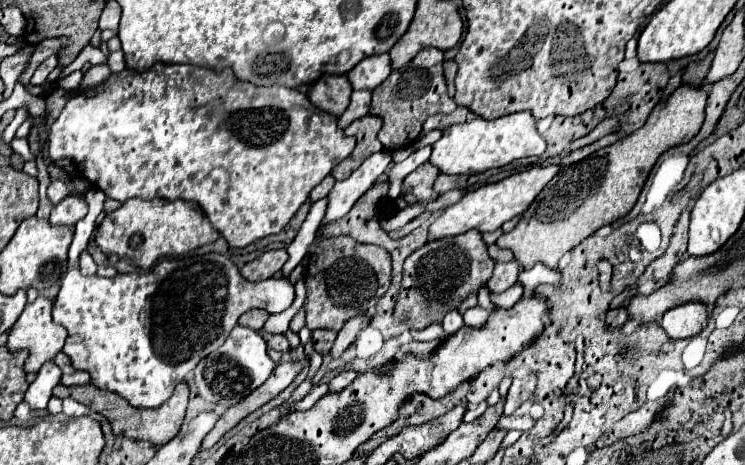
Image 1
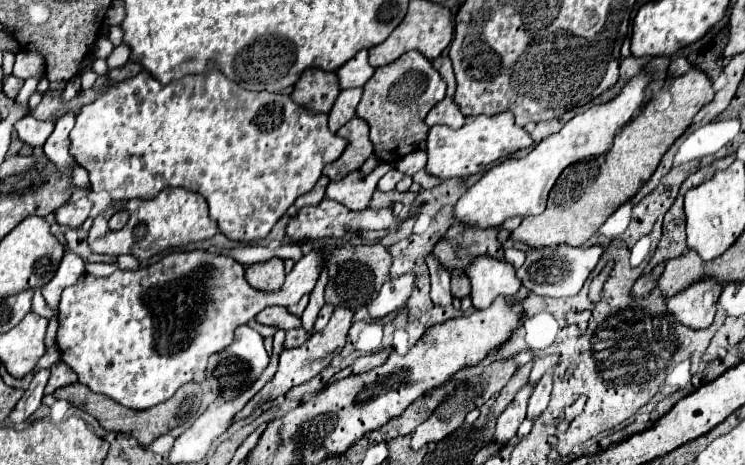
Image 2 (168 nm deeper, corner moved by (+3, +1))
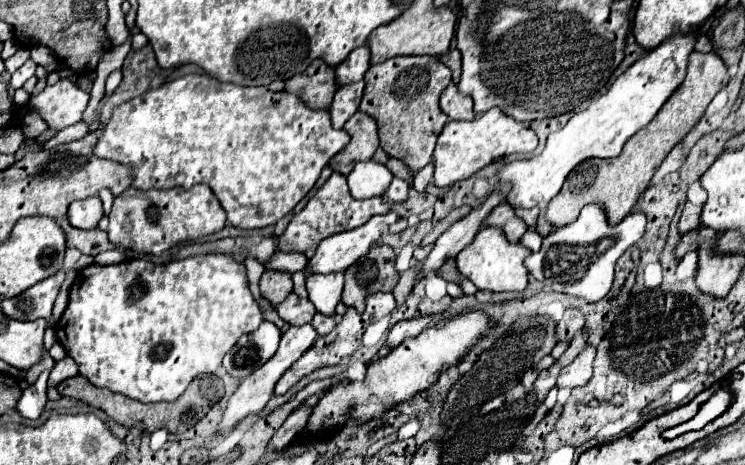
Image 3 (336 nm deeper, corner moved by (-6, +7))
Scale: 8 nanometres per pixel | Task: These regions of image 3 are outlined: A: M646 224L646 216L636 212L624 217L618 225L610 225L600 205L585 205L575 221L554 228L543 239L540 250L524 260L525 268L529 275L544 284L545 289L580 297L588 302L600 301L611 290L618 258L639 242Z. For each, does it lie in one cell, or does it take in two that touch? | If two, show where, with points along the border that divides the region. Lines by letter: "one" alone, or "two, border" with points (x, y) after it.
A: one

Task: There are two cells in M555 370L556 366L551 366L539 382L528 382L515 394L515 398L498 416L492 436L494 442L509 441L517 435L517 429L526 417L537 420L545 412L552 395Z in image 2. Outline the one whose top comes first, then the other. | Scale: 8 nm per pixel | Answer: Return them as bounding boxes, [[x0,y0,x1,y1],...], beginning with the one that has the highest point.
[[527,366,556,420],[493,382,536,443]]

